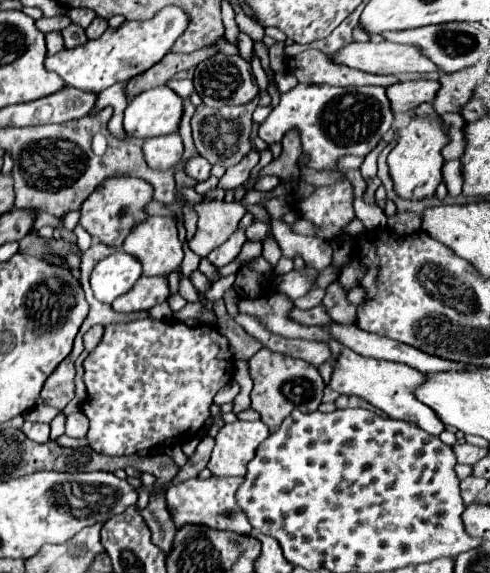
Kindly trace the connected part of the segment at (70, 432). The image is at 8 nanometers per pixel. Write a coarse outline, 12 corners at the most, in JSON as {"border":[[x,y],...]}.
{"border":[[83,412],[67,416],[67,436],[85,438],[89,420]]}

